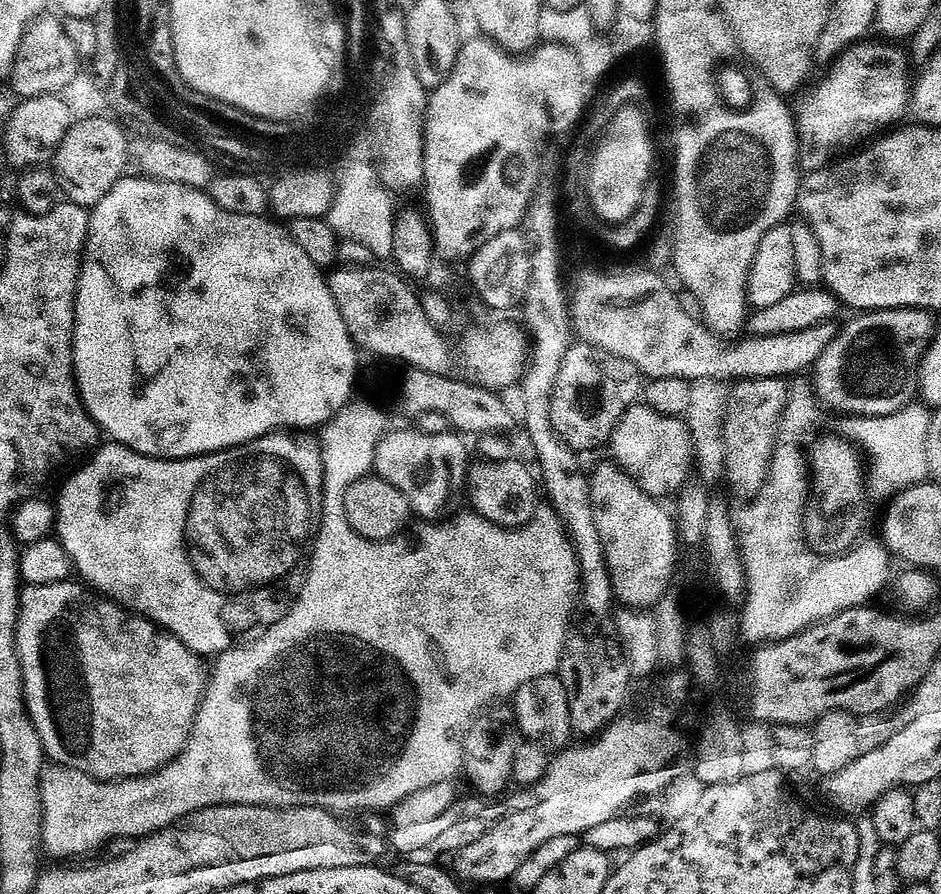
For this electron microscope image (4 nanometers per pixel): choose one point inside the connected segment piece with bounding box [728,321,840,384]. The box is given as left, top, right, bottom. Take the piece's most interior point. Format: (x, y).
(784, 356)

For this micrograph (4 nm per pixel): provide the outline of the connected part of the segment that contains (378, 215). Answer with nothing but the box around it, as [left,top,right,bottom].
[327,162,397,262]

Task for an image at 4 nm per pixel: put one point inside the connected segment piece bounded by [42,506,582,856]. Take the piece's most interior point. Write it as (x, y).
(360, 695)

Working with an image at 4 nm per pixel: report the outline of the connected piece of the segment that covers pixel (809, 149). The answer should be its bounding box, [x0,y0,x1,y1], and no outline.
[798,42,910,173]

